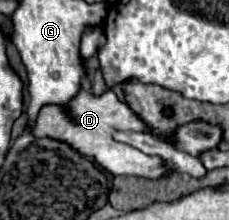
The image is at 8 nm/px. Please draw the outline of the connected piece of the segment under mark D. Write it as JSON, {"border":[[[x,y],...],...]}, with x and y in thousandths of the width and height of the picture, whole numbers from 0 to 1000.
{"border":[[[354,409],[310,464],[301,464],[301,500],[266,500],[266,482],[197,482],[170,509],[162,555],[135,573],[135,600],[162,627],[214,618],[266,645],[301,645],[328,682],[345,682],[362,709],[415,727],[415,745],[432,745],[450,773],[485,782],[485,791],[520,791],[520,800],[616,800],[616,809],[651,809],[651,818],[686,818],[703,800],[738,800],[755,782],[755,755],[712,727],[703,709],[651,709],[607,691],[598,673],[511,645],[493,627],[493,600],[642,600],[668,609],[668,591],[607,545],[607,527],[590,527],[590,509],[572,509],[563,473],[528,464],[493,409],[476,409],[476,436],[406,436],[389,409]]]}

